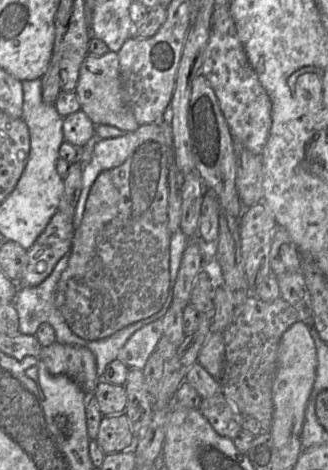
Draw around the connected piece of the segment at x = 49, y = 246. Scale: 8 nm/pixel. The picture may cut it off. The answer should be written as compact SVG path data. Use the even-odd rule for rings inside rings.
M63 200L48 225L27 250L27 263L21 278L16 282L18 288L35 287L50 276L58 261L68 255L75 228L73 215L75 206Z

